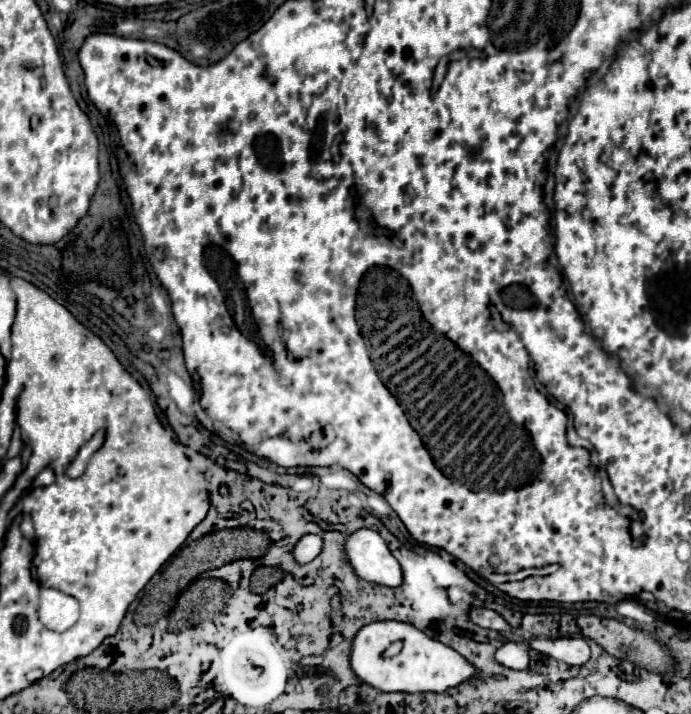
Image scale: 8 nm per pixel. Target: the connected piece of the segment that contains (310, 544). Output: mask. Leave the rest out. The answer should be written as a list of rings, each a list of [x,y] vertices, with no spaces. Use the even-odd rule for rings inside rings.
[[[307,534],[297,542],[293,556],[299,564],[307,564],[307,562],[315,560],[321,550],[323,550],[323,538],[315,536],[315,534]]]

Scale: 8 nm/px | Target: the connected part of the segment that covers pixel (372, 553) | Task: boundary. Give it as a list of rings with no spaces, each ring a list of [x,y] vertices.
[[[357,530],[345,542],[347,562],[355,574],[401,574],[401,566],[375,530]]]

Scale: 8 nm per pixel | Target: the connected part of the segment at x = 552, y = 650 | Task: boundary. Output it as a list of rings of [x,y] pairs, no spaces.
[[[531,638],[531,646],[541,654],[567,662],[569,666],[583,666],[589,660],[589,646],[583,638]]]

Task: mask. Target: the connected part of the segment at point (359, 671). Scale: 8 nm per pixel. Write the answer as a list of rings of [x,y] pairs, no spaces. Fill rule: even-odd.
[[[419,632],[419,644],[403,644],[399,656],[399,662],[387,662],[395,660],[395,656],[383,656],[385,650],[391,644],[371,644],[371,648],[379,648],[379,652],[355,652],[355,668],[353,672],[373,688],[381,692],[445,692],[451,686],[459,686],[463,680],[469,680],[475,676],[475,668],[459,656],[453,648],[431,640],[423,632]]]

